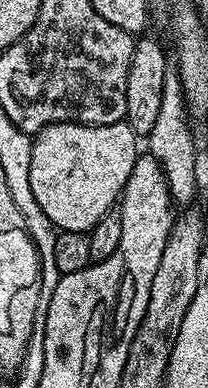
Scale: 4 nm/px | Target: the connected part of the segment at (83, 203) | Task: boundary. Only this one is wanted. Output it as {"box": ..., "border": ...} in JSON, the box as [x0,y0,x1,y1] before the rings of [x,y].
{"box":[30,122,140,232],"border":[[[126,122],[112,125],[88,125],[87,123],[53,123],[43,127],[32,139],[32,169],[30,184],[32,197],[36,197],[36,205],[44,209],[48,221],[54,224],[58,231],[90,232],[119,202],[128,177],[132,177],[132,169],[140,154],[139,136]]]}

